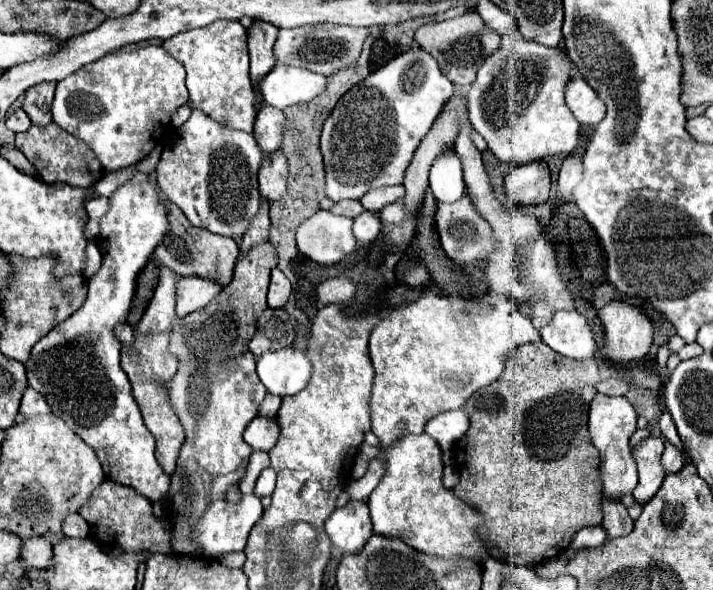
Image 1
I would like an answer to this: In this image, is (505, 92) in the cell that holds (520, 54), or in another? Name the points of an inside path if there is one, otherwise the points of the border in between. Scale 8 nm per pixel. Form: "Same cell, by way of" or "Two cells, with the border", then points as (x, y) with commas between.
Same cell, by way of (511, 63)

